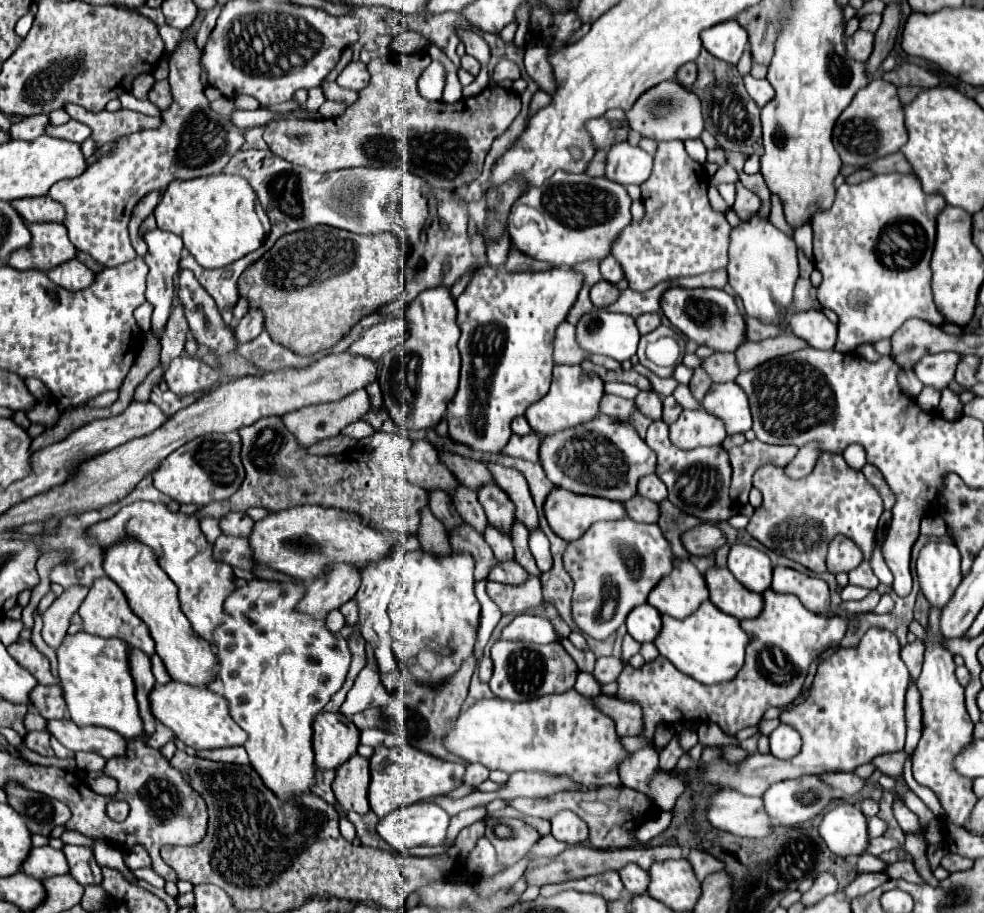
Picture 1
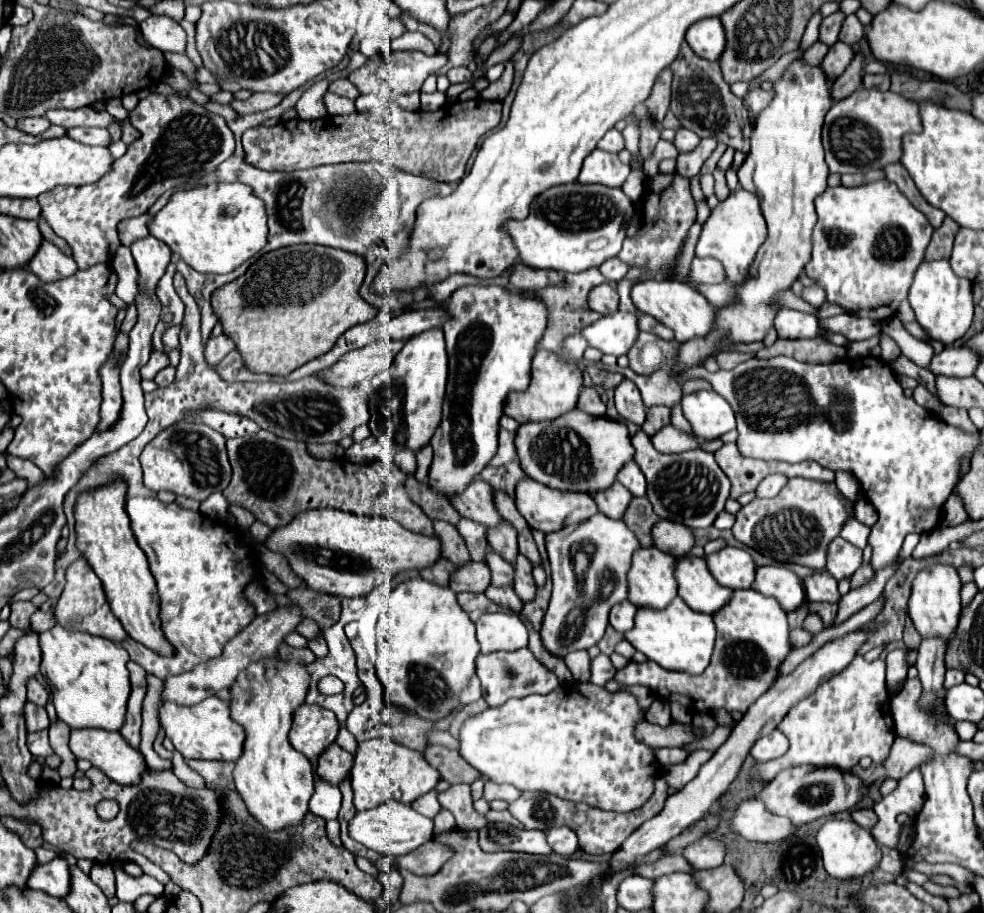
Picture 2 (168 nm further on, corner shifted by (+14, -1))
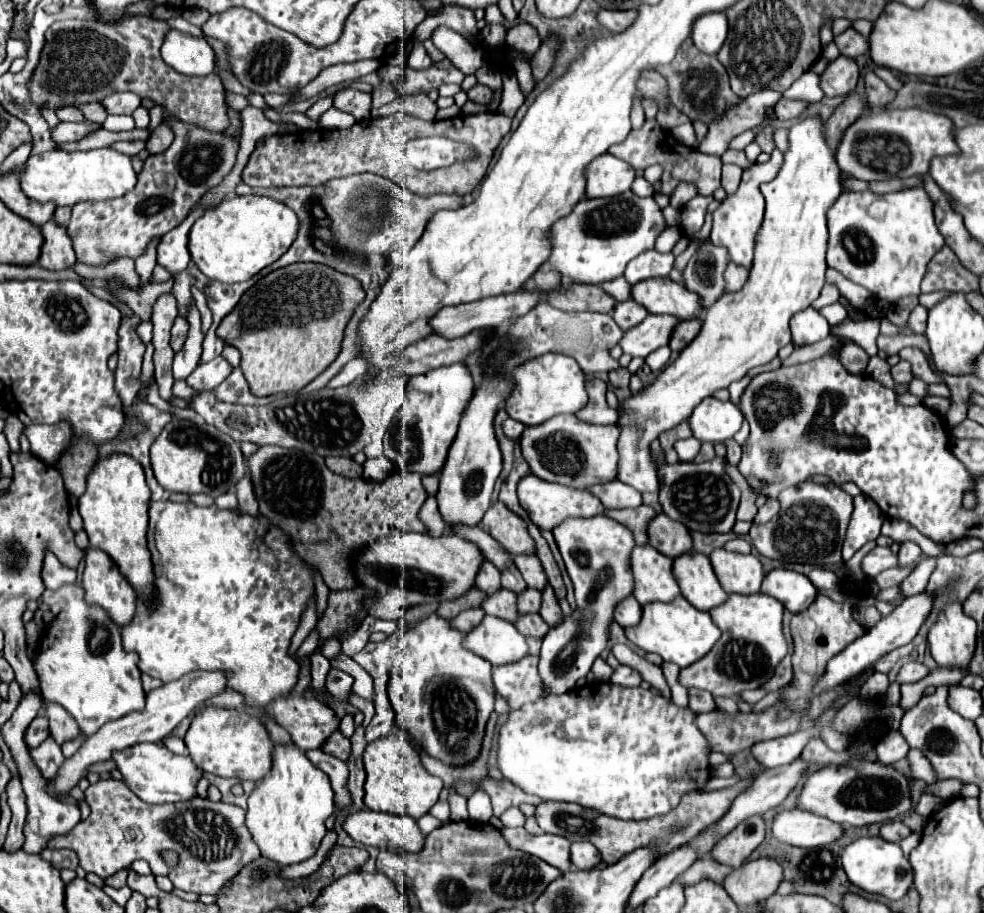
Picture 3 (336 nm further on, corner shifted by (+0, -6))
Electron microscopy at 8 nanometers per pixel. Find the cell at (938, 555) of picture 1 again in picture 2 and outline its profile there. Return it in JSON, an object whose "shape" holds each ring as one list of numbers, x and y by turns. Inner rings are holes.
{"shape":[[932,565,924,571,920,571,912,583,912,595,908,601,908,615,916,627,916,631,928,639,928,637,940,637,940,639,950,639,952,633,958,627,958,617,960,617,960,577,958,571,950,565]]}

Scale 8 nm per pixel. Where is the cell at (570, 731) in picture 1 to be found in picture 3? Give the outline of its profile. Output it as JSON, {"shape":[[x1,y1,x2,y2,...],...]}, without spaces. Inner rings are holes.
{"shape":[[590,682,578,690,570,690,566,694,558,694,558,696,546,696,540,698,536,702,524,704,522,708,510,712,508,722,500,726,500,734,498,734,498,744,496,744,496,762,498,762,498,770,502,772,502,776,506,780,510,780,512,784,516,784,518,788,522,788,526,794,534,794,540,796,542,800,562,800,562,802,576,802,584,808,602,812,606,816,616,816,622,820,646,820,652,816,660,816,670,812,672,808,676,808,676,804,680,802,680,796,688,790,700,790,706,782,708,782,708,762,706,756,710,752,706,738,702,736,702,732,696,728,694,724,696,714,690,710,684,710,680,706,676,706,674,702,662,698,660,694,652,694,650,690,642,690,642,688,624,688,624,686,616,686,612,682]]}

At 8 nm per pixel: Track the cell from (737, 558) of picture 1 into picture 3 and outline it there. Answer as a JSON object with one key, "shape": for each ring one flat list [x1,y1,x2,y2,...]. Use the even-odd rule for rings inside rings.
{"shape":[[718,548,710,554,714,572,728,594,756,594,760,592,764,570,762,562,752,554,734,554]]}

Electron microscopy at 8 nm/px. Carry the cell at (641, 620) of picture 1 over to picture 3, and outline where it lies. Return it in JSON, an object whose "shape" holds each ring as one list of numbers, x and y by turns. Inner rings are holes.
{"shape":[[628,596,626,600,622,600,622,602,616,606,614,620,616,620,622,628,638,626,640,618,642,618,642,606,638,604,638,600,634,600,634,596]]}

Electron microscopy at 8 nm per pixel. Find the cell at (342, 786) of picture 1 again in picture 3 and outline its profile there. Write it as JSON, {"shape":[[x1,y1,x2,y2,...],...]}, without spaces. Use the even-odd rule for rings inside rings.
{"shape":[[334,732,334,734,326,740,326,744,322,746,322,752,330,754,330,756,334,756,334,758,338,758,338,760,348,762,350,752,352,752,352,744,350,744,350,740,344,738,340,732]]}

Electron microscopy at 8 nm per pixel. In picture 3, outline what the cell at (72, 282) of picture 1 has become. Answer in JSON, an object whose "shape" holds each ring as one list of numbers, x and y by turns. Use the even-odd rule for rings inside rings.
{"shape":[[48,220,42,226,44,246,38,258,38,264,46,270,68,270,76,264,76,252,72,240,66,234,64,226,58,226,54,220]]}

